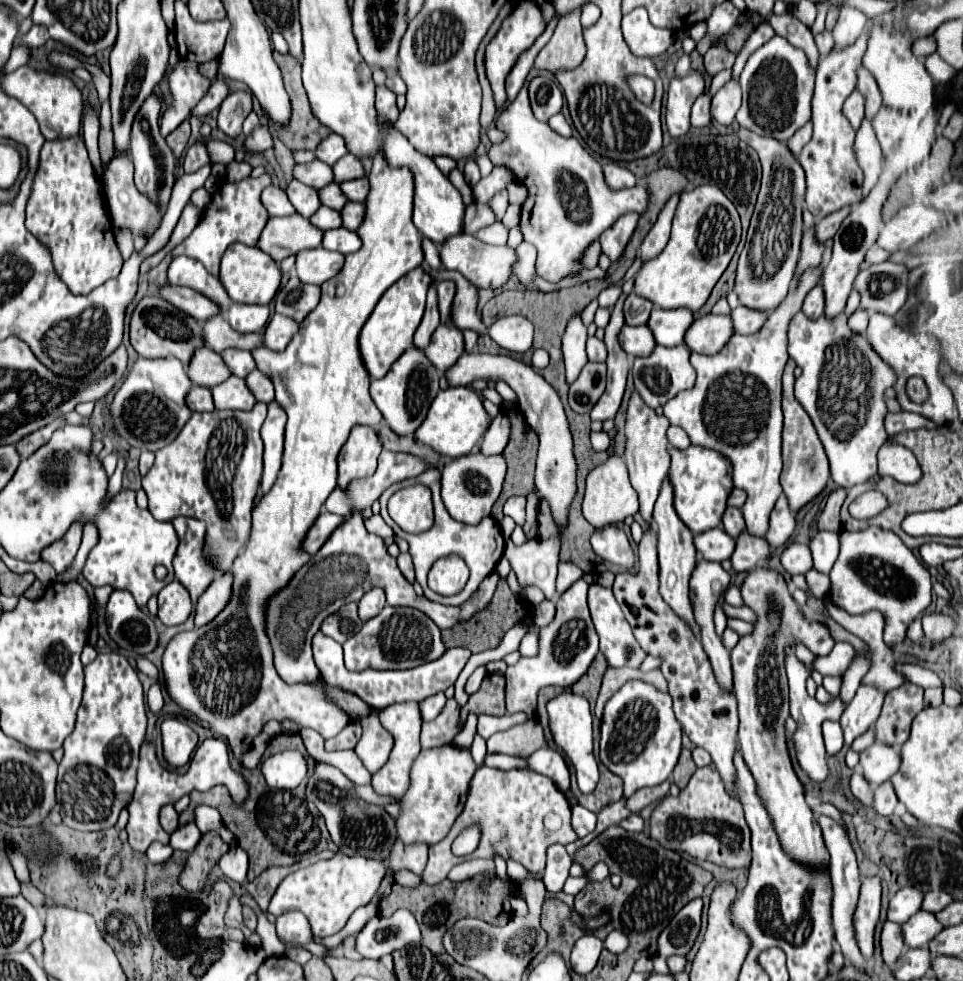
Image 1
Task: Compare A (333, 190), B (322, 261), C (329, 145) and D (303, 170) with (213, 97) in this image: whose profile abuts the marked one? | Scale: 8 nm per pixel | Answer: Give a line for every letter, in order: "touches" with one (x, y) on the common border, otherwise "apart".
A: apart
B: apart
C: apart
D: apart

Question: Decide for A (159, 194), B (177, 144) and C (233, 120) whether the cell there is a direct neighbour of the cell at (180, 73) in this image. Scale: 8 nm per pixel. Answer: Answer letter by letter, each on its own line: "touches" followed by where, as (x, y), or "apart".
A: touches (159, 123)
B: touches (176, 127)
C: apart

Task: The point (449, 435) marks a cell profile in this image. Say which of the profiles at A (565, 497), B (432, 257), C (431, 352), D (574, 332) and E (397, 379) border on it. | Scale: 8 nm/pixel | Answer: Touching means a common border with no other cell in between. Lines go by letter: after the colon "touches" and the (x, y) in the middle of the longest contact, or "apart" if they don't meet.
A: touches (459, 385)
B: apart
C: apart
D: apart
E: touches (427, 413)

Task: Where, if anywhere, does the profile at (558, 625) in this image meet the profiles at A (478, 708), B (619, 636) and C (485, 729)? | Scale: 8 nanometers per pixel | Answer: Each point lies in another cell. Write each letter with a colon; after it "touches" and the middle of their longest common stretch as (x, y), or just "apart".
A: touches (505, 706)
B: touches (591, 619)
C: touches (520, 711)

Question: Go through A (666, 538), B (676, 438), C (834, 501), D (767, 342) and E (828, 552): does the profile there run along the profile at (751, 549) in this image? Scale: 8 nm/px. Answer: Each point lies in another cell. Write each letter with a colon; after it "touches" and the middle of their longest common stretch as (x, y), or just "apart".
A: apart
B: apart
C: apart
D: touches (754, 535)
E: apart

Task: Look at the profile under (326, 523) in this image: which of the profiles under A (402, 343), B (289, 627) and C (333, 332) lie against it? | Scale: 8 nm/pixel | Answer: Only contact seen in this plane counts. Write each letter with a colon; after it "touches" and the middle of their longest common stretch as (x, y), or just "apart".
A: apart
B: touches (329, 536)
C: touches (307, 534)

